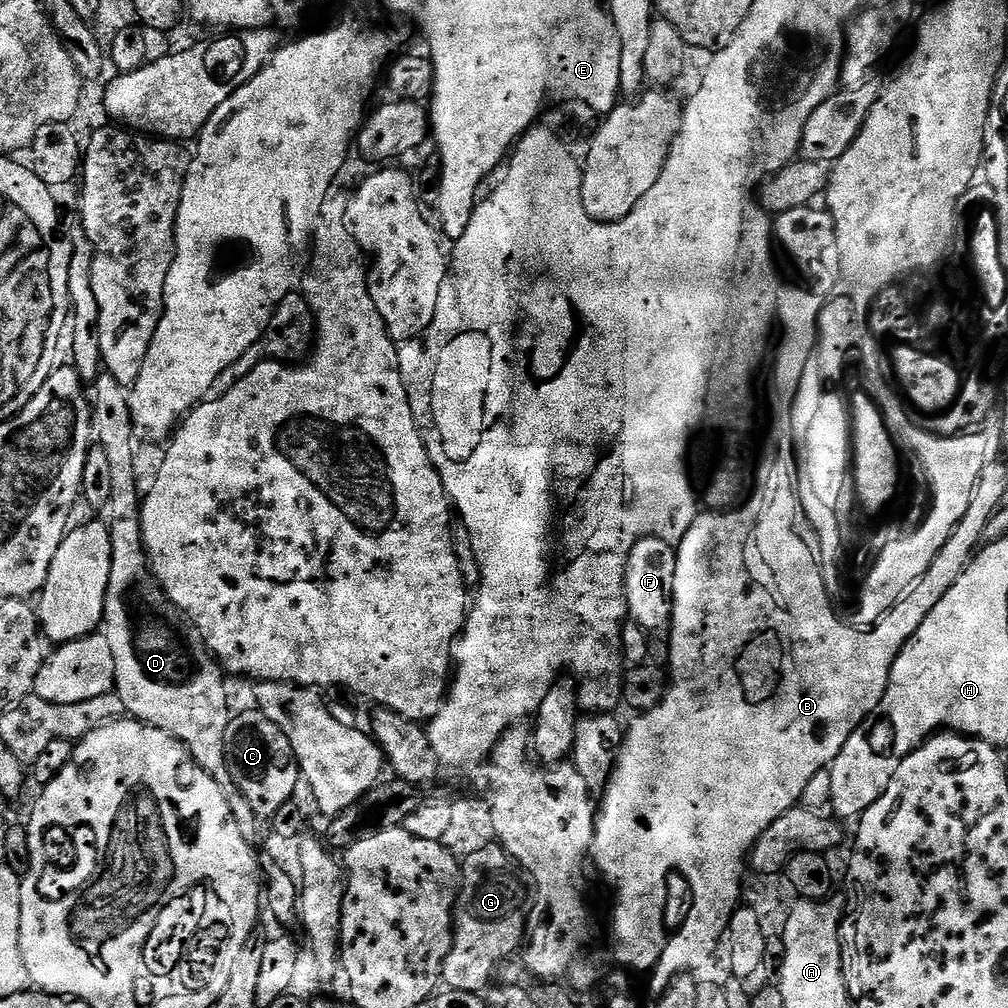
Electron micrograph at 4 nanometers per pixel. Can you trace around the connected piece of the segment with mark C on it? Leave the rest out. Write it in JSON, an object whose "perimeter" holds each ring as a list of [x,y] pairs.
{"perimeter":[[[251,711],[240,712],[237,716],[235,713],[229,719],[224,735],[226,766],[230,770],[230,778],[234,778],[256,817],[271,818],[296,796],[296,787],[301,787],[300,763],[290,746],[290,738],[286,738],[286,734],[282,734],[282,730],[274,726],[266,714]]]}

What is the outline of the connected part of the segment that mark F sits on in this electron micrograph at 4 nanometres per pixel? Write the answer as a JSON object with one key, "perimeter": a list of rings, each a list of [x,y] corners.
{"perimeter":[[[653,536],[639,540],[630,550],[624,567],[624,597],[628,607],[627,619],[644,628],[648,634],[660,632],[672,623],[674,570],[676,548]]]}

